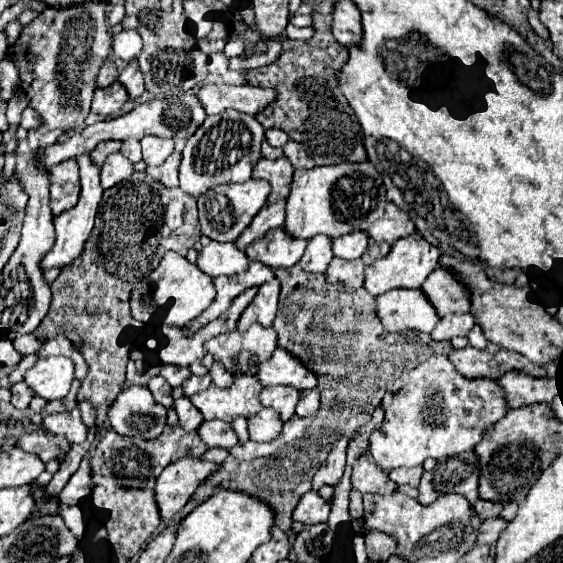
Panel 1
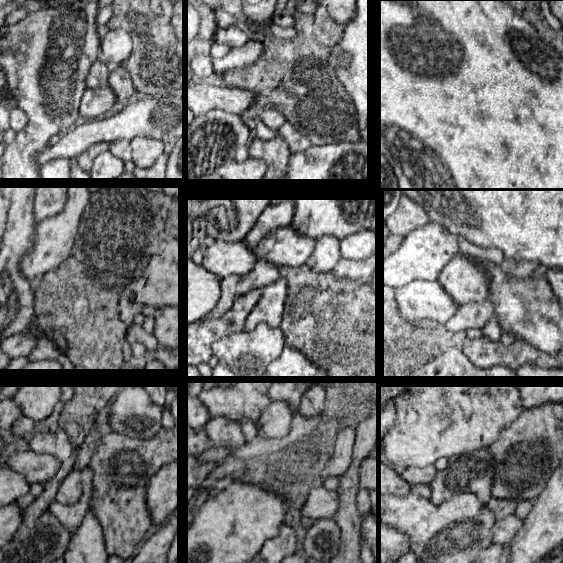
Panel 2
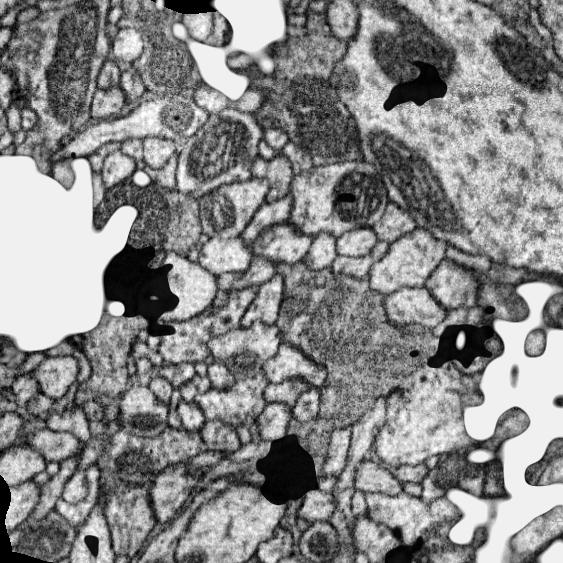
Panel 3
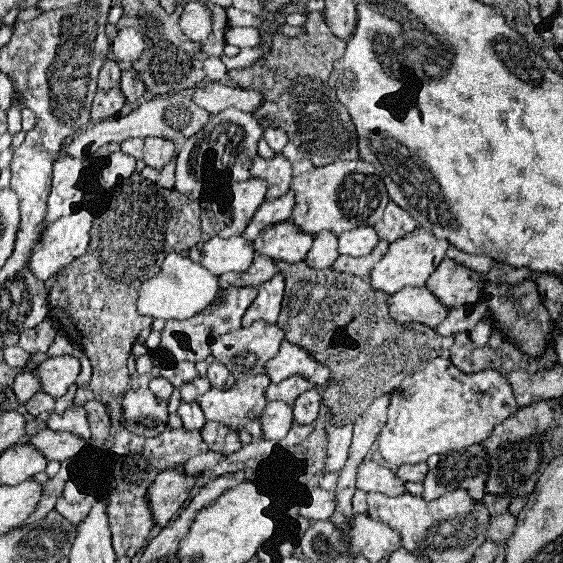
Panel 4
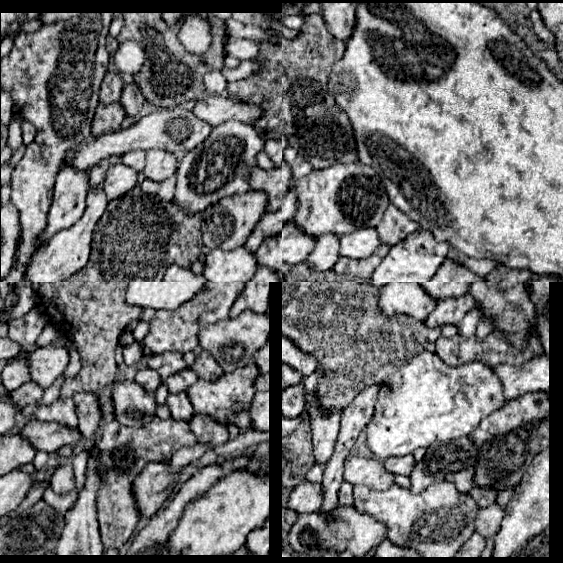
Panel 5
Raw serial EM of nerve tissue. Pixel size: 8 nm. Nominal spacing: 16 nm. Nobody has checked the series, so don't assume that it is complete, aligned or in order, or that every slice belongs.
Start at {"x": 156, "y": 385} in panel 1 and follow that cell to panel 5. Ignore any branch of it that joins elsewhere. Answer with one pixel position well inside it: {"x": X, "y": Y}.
{"x": 149, "y": 381}

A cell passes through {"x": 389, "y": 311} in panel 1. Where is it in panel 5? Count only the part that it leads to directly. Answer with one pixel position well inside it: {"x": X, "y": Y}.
{"x": 401, "y": 296}

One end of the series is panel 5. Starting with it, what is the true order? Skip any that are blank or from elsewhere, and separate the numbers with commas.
5, 4, 3, 2, 1

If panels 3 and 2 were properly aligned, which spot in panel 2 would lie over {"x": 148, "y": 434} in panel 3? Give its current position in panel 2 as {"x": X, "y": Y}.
{"x": 142, "y": 435}

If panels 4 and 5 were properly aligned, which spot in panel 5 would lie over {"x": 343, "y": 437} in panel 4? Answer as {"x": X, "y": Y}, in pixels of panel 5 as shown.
{"x": 329, "y": 430}

